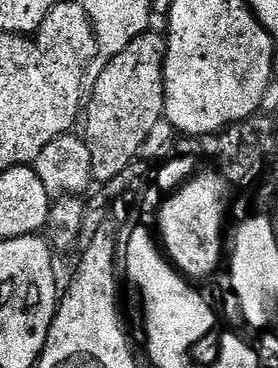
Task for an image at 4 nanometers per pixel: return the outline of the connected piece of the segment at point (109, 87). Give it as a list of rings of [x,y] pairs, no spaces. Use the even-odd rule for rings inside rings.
[[[149,29],[141,37],[129,41],[125,49],[114,52],[108,58],[111,60],[107,68],[96,77],[95,88],[92,91],[90,88],[82,134],[91,154],[92,176],[100,184],[117,177],[136,158],[142,142],[153,132],[153,125],[164,118],[164,54],[164,36],[154,35],[154,30]]]

